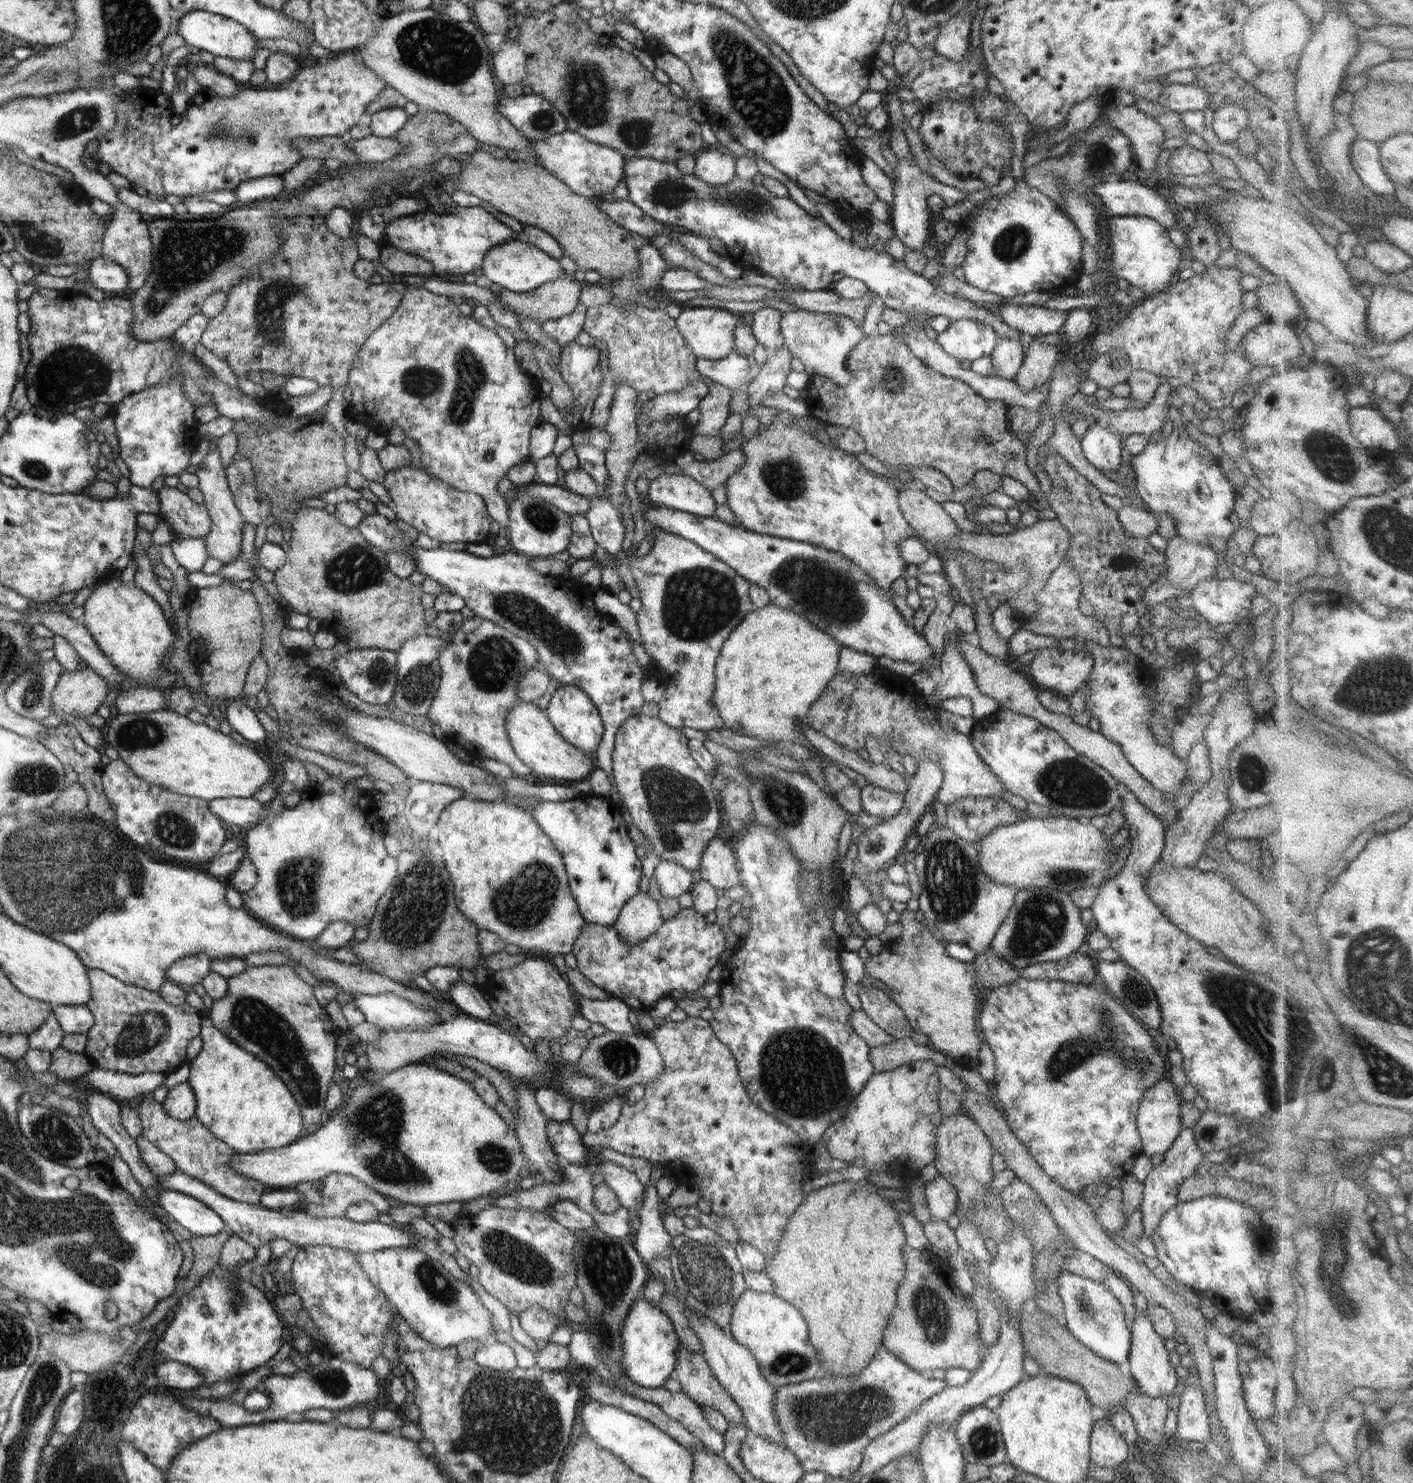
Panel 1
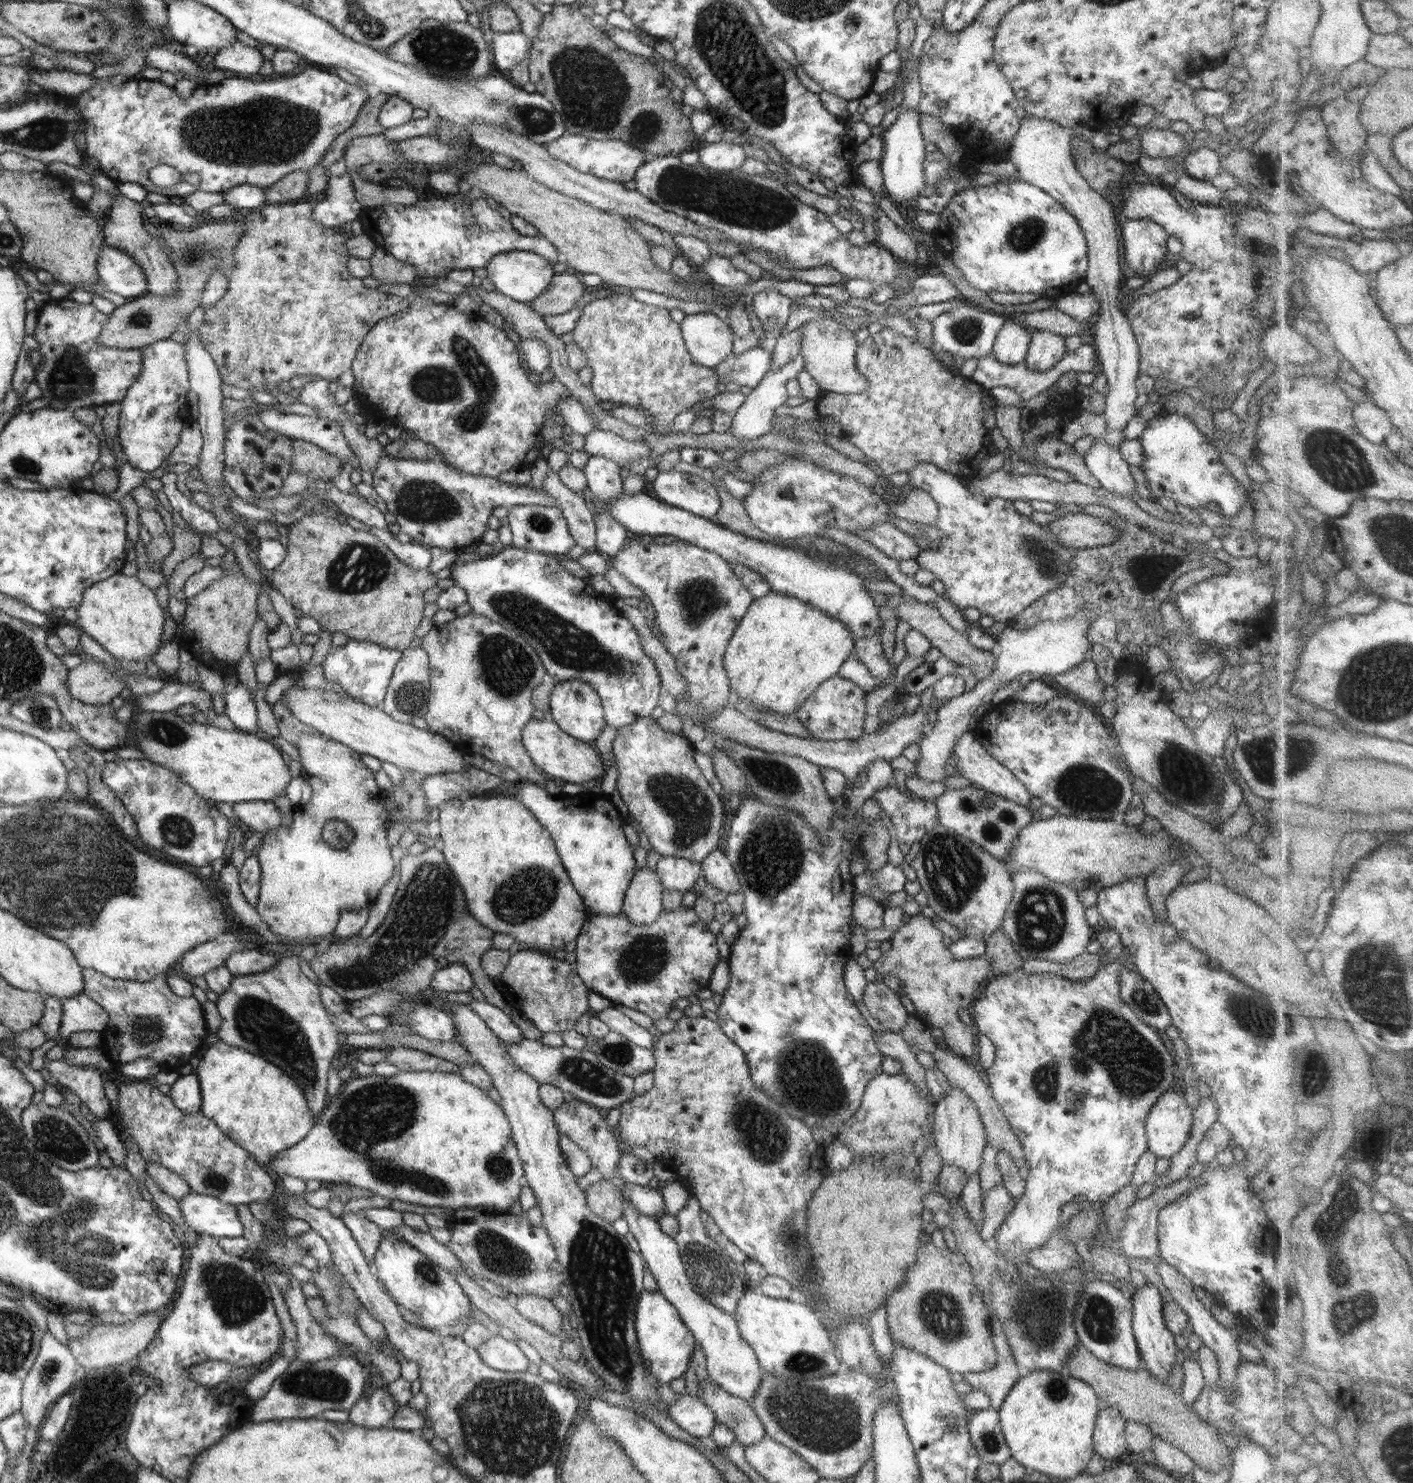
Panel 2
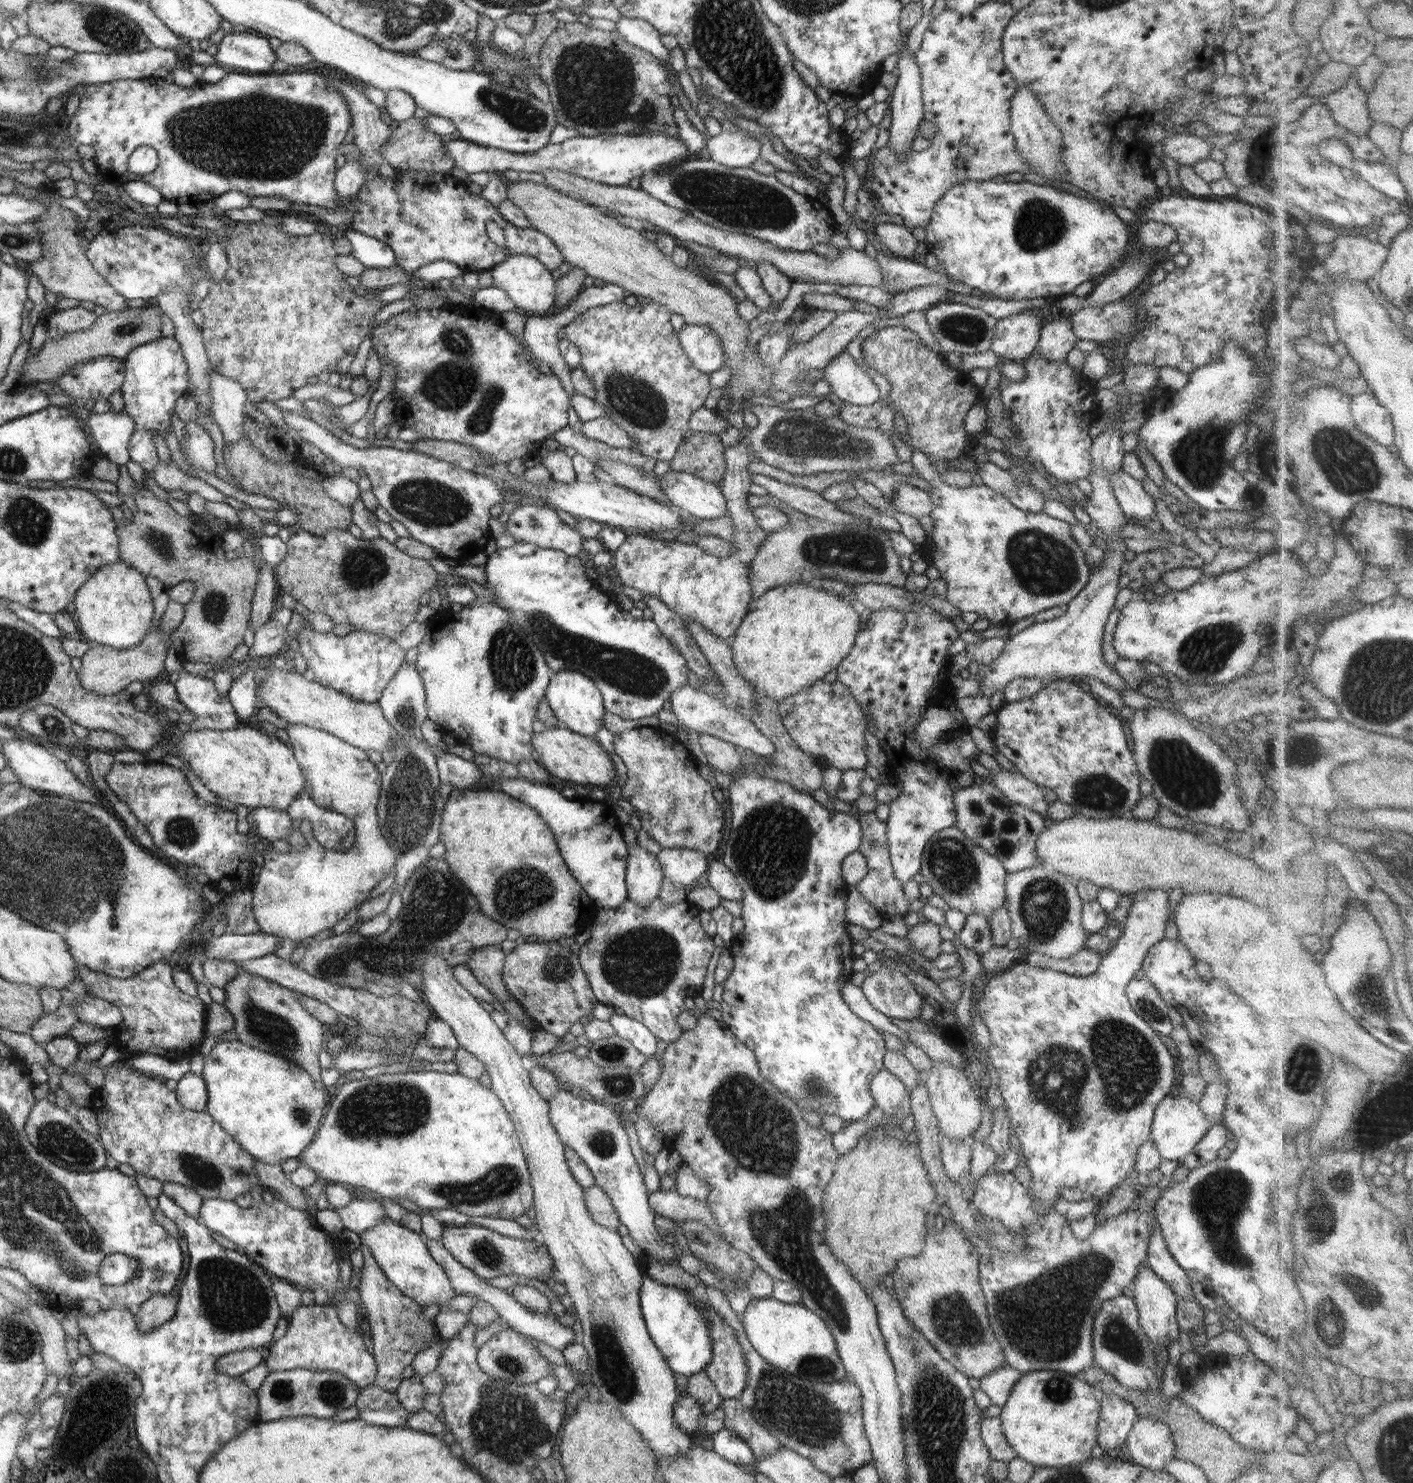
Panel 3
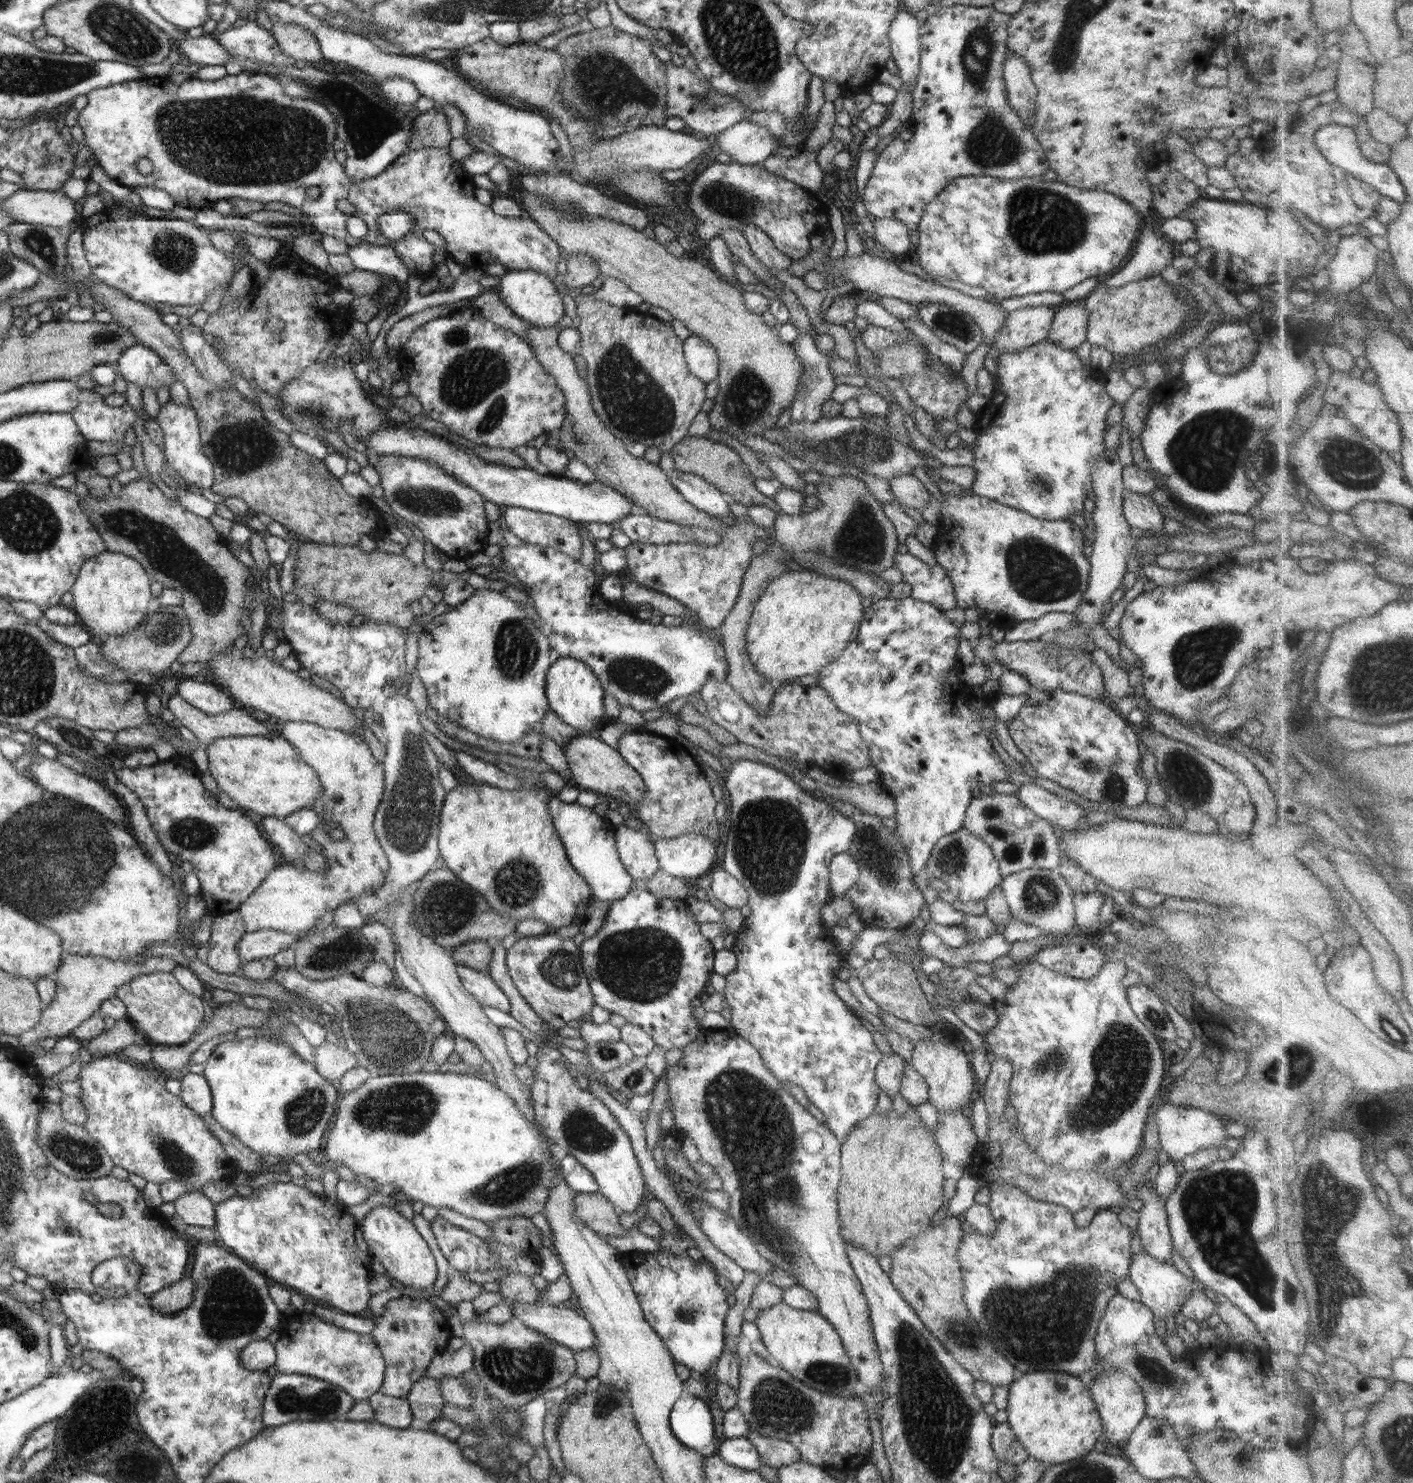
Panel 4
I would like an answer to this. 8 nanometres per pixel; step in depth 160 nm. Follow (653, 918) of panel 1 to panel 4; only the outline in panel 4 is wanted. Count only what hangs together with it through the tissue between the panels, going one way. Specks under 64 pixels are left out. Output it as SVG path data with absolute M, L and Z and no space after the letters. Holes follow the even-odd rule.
M616 826L615 845L619 859L633 877L635 885L638 880L646 882L659 871L659 860L655 855L654 838L645 830Z

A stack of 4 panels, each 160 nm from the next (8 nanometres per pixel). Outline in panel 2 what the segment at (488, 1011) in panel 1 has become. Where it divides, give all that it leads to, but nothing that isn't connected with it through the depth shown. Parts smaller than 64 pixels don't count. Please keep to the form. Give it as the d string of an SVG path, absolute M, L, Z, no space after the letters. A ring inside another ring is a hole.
M477 999L472 1000L465 1004L469 1006L484 1022L486 1026L502 1041L508 1041L510 1044L516 1044L515 1042L520 1039L524 1039L521 1036L521 1030L518 1025L506 1014L502 1012L500 1008L496 1008L493 1004L488 1004L486 1001L480 1001Z

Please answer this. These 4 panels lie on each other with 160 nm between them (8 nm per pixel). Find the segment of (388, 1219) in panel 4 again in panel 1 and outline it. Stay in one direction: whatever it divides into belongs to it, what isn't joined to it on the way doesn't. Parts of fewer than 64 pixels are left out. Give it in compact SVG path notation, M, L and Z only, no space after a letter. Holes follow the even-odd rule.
M398 1247L376 1251L376 1285L402 1316L405 1326L421 1335L433 1346L446 1348L466 1341L480 1344L494 1334L493 1317L474 1293L472 1287L455 1277L437 1259L412 1247Z

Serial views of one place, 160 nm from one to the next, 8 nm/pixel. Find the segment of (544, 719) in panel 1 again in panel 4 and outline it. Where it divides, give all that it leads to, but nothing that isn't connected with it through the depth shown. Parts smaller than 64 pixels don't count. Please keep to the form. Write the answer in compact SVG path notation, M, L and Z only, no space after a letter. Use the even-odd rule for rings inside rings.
M580 734L571 738L562 748L566 762L568 762L568 770L572 772L571 779L568 783L572 786L584 788L584 790L592 790L596 793L607 794L611 799L618 802L625 802L631 808L639 803L645 795L645 784L643 778L620 756L620 753L612 746L608 746L598 738L598 734Z

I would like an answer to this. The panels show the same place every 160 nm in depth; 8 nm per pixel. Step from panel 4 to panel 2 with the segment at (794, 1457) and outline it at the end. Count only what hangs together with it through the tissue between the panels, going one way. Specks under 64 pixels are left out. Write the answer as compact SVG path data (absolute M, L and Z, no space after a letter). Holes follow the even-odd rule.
M710 1377L701 1382L700 1399L712 1410L717 1423L728 1426L744 1446L758 1442L767 1435L752 1405L720 1389Z

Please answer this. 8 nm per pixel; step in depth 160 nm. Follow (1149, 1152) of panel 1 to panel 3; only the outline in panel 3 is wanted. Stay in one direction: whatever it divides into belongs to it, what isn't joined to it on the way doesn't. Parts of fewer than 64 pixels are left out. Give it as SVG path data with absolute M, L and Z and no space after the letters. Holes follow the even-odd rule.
M1165 1096L1155 1108L1149 1140L1159 1150L1162 1159L1179 1161L1192 1152L1192 1149L1202 1140L1206 1131L1215 1123L1200 1110L1198 1103L1192 1101L1192 1096Z

